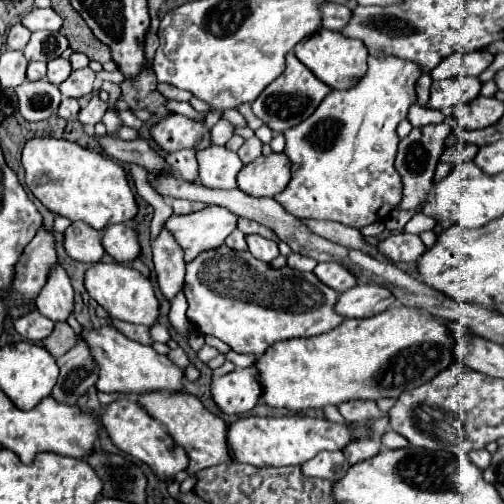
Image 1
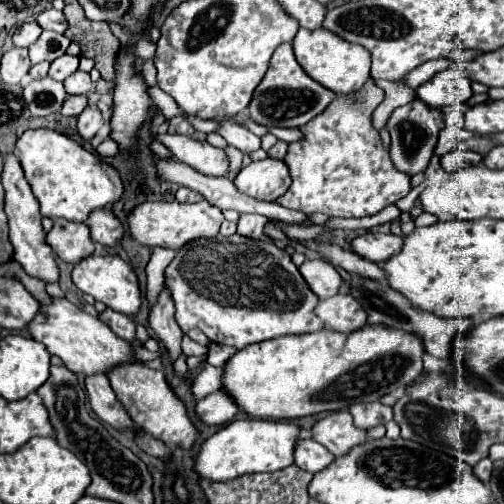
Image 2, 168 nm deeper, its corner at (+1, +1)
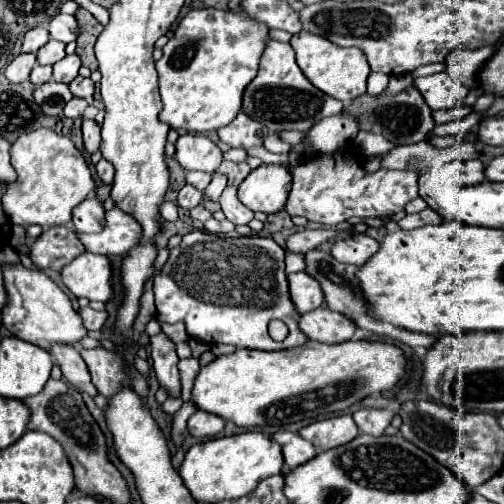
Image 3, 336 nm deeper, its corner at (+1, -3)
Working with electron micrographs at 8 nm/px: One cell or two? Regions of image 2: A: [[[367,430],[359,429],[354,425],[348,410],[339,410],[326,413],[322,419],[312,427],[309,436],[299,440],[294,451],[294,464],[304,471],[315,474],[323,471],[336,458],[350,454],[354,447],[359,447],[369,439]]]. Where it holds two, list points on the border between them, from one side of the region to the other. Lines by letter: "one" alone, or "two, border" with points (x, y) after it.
A: two, border (309, 436), (323, 446), (336, 457)

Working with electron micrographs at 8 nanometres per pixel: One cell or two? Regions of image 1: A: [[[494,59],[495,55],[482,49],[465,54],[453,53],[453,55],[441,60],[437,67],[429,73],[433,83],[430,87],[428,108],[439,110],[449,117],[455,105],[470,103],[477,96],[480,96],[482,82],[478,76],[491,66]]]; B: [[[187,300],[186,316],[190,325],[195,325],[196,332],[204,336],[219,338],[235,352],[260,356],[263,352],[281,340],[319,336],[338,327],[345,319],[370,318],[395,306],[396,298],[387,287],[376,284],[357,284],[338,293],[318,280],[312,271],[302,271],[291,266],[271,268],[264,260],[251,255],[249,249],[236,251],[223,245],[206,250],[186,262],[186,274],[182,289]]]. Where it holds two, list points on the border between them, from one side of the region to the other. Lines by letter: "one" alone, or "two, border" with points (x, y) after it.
A: two, border (477, 77), (473, 75), (456, 75), (433, 81)
B: two, border (340, 293), (334, 303), (334, 309), (345, 318)

